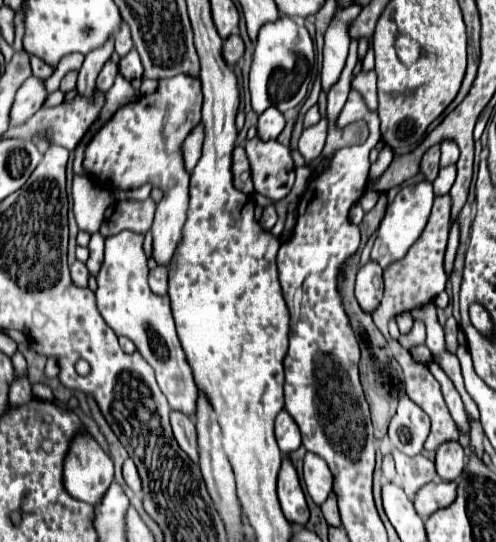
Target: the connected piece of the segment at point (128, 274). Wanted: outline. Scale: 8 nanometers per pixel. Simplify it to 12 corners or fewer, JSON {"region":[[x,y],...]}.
{"region":[[144,236],[106,238],[96,306],[136,344],[172,410],[198,388],[168,296],[148,286]]}

